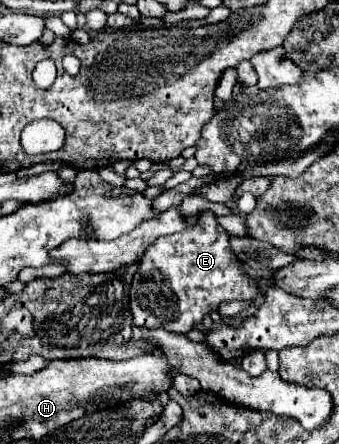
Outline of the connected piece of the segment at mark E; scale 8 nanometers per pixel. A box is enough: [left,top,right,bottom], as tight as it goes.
[130,211,262,335]

